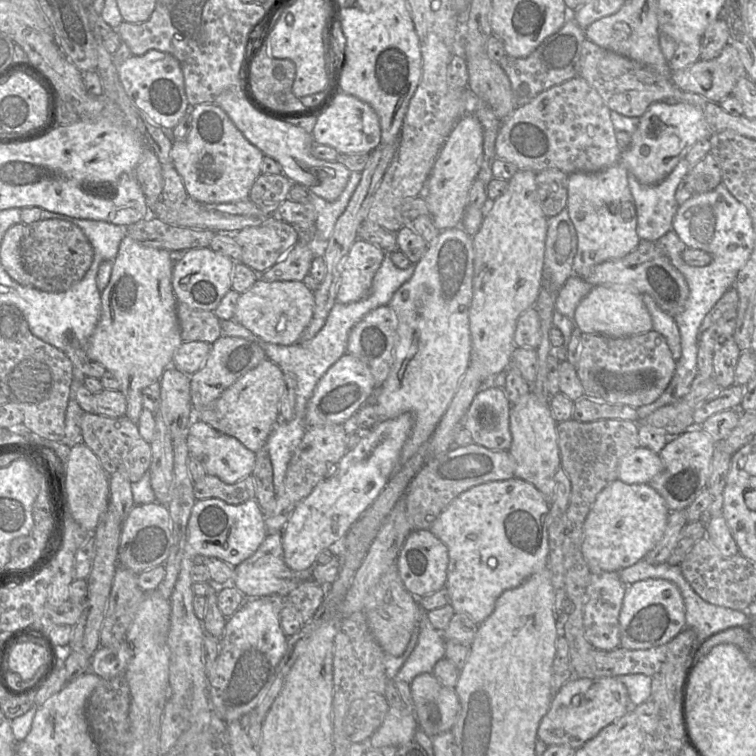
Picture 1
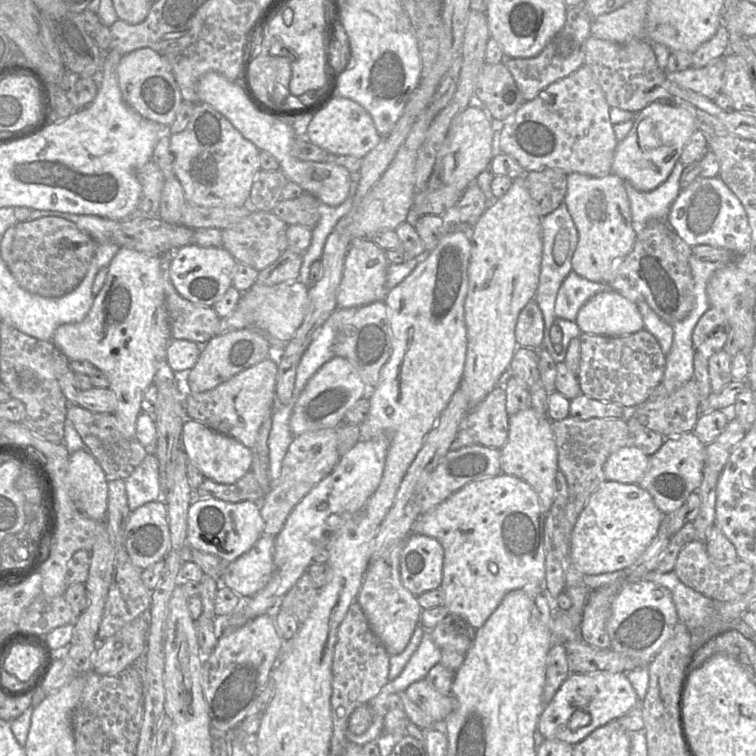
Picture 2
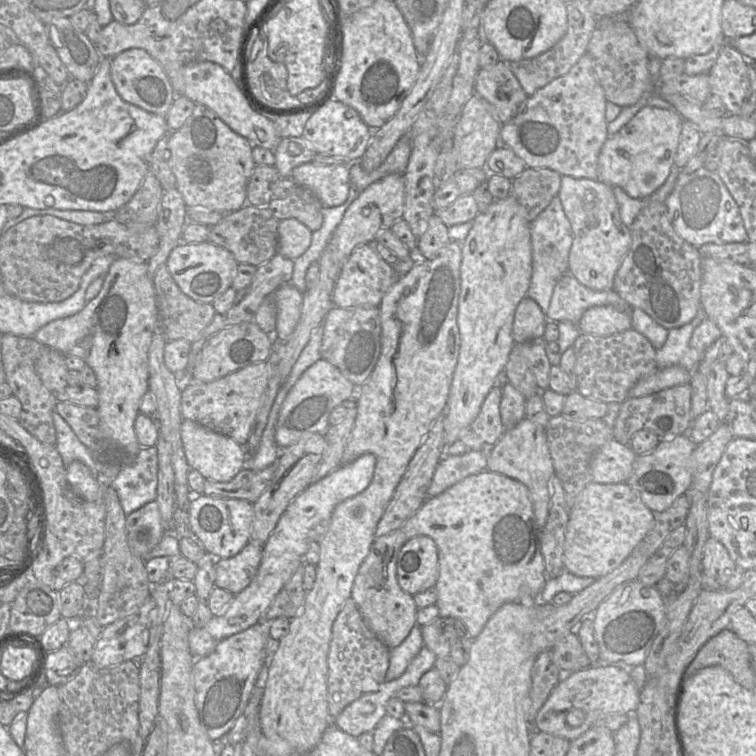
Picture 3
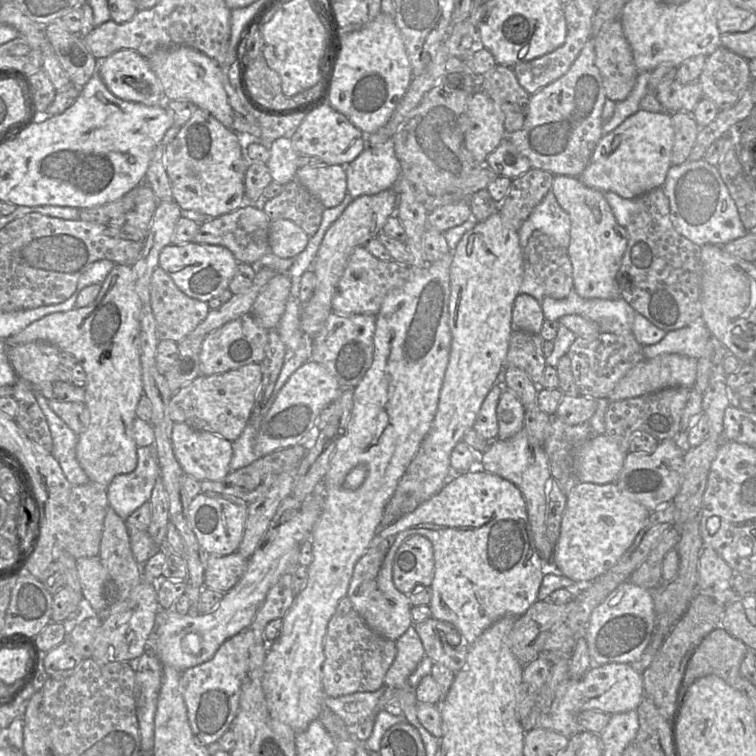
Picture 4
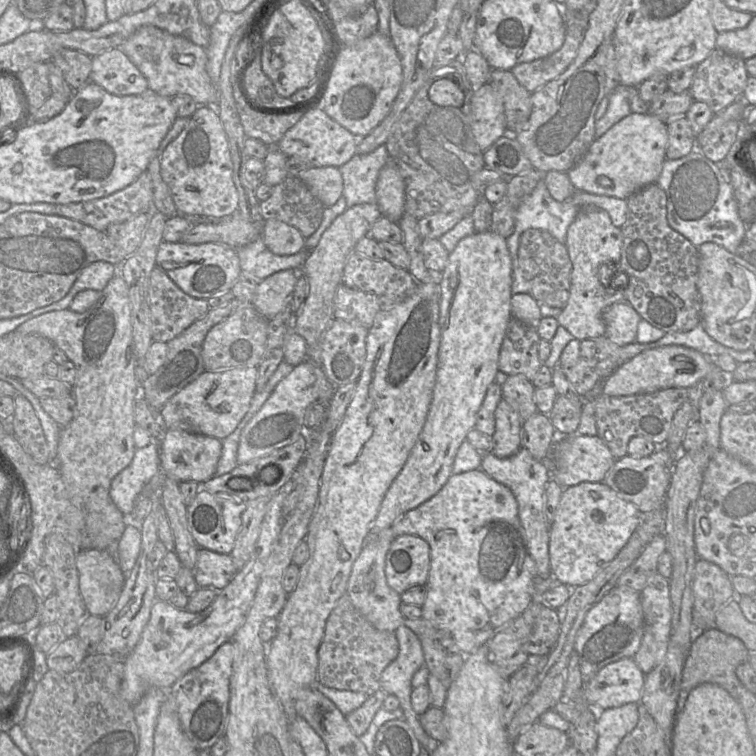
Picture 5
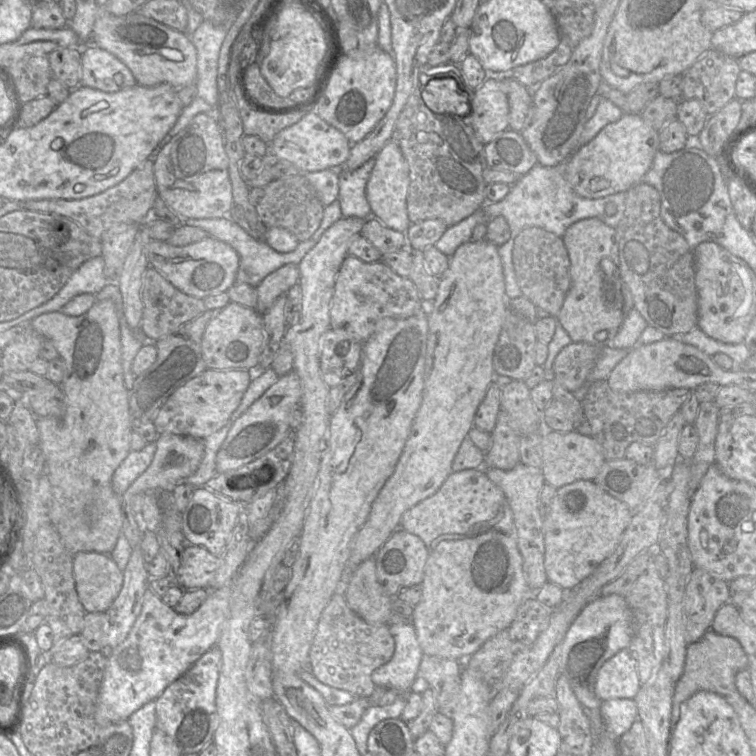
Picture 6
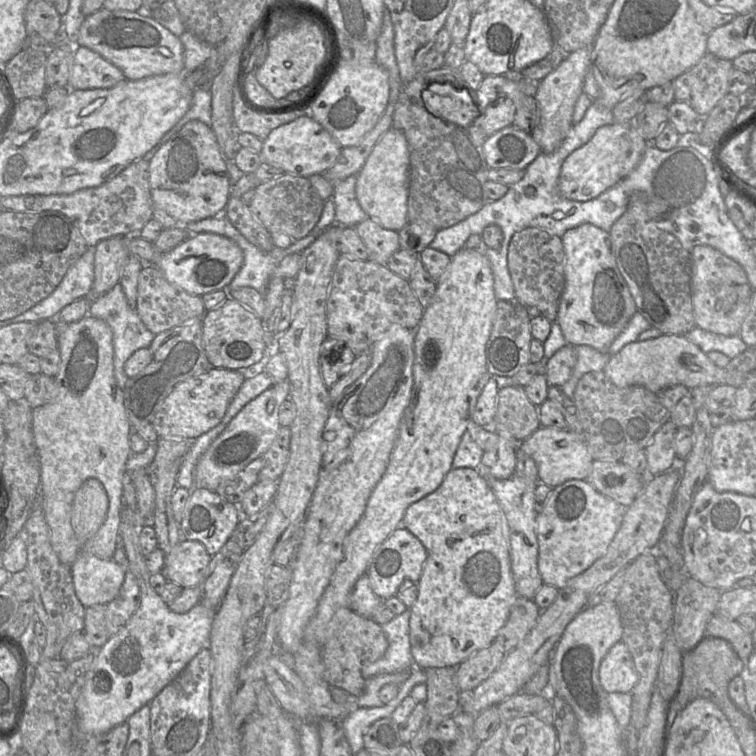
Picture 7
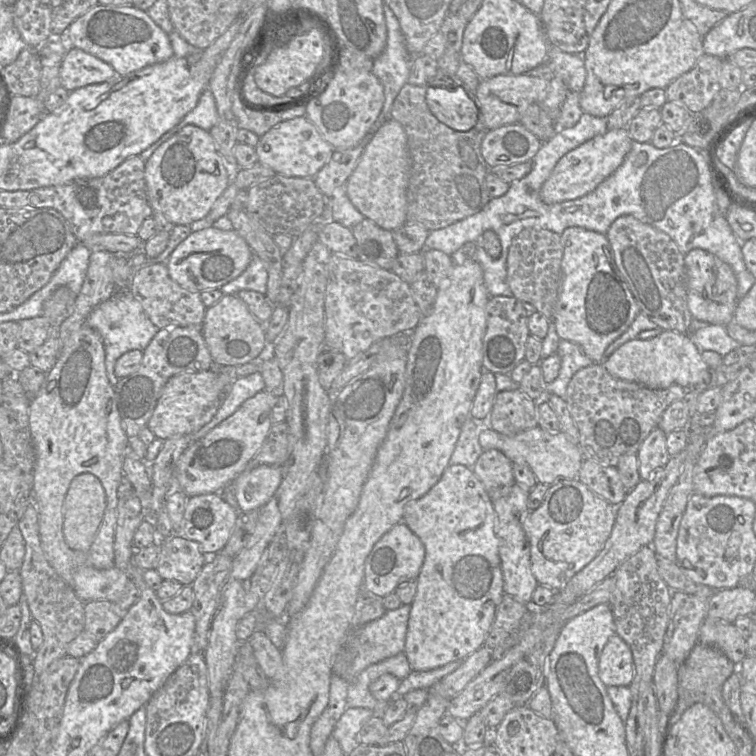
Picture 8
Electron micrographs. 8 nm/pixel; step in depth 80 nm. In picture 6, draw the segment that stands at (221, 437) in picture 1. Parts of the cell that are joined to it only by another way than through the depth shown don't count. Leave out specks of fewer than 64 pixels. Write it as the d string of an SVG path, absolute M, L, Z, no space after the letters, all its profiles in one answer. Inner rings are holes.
M160 434L155 443L157 450L152 463L123 494L121 497L122 503L130 502L132 497L137 494L155 492L160 495L160 491L173 492L178 484L184 484L185 479L196 472L205 452L203 439L196 439L190 436Z

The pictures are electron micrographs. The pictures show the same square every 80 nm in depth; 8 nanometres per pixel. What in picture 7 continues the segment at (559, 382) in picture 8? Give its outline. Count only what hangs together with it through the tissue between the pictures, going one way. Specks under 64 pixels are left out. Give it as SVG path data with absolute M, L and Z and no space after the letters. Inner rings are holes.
M586 345L574 346L577 362L570 379L560 388L560 390L571 400L574 399L574 392L578 381L589 372L603 371L610 360L608 352L600 352L593 347Z

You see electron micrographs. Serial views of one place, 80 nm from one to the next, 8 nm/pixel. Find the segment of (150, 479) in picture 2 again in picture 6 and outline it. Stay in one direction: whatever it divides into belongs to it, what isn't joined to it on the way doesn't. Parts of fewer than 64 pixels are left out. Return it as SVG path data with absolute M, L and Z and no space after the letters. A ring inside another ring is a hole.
M150 442L142 450L129 453L112 478L112 487L118 496L122 497L131 484L147 470L156 450L156 443Z

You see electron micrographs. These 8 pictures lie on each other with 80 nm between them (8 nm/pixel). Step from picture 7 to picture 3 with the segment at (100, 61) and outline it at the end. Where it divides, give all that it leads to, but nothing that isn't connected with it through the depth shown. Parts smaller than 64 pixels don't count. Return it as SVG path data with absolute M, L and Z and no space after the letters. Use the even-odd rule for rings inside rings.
M132 48L111 59L111 79L119 96L127 103L166 117L177 94L162 66L144 49Z

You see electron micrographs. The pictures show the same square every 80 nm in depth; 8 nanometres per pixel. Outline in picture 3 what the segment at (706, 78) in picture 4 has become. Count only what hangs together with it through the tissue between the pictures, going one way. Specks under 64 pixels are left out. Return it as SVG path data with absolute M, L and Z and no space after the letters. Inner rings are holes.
M726 42L707 75L711 94L720 97L728 114L738 115L747 98L748 60Z

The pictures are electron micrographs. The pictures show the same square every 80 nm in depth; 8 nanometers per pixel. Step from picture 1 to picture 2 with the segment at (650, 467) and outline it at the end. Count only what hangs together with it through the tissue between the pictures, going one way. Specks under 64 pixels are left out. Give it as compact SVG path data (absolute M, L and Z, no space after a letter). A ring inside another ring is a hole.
M631 444L612 453L603 466L606 481L638 484L649 465L649 456Z

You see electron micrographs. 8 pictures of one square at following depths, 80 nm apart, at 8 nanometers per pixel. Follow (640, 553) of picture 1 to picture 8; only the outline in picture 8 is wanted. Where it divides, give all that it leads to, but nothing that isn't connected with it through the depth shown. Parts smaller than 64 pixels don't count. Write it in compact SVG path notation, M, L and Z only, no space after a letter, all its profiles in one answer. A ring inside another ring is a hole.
M578 479L562 480L549 486L539 508L525 521L530 543L531 571L538 584L555 592L601 551L609 538L616 518L616 506L610 504Z

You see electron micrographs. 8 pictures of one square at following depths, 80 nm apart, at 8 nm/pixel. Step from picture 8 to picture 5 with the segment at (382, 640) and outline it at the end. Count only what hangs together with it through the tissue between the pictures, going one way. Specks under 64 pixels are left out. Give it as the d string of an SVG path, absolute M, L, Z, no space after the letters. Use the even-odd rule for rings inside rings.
M404 625L397 628L394 634L399 644L399 653L397 658L382 672L380 676L380 690L384 690L386 693L394 695L399 699L400 708L404 712L404 720L412 728L423 750L426 751L427 754L431 754L438 744L425 732L419 721L419 715L414 712L411 704L411 693L414 689L411 684L412 678L425 664L422 644L417 635L409 627Z

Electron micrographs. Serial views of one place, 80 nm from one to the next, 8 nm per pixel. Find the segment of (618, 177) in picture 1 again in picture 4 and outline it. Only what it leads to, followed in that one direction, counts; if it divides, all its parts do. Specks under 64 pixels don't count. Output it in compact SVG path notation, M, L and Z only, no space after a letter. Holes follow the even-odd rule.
M554 175L551 189L571 221L567 252L573 268L574 290L586 299L621 298L616 274L628 244L628 234L617 222L603 192L584 185L578 177L567 175Z

